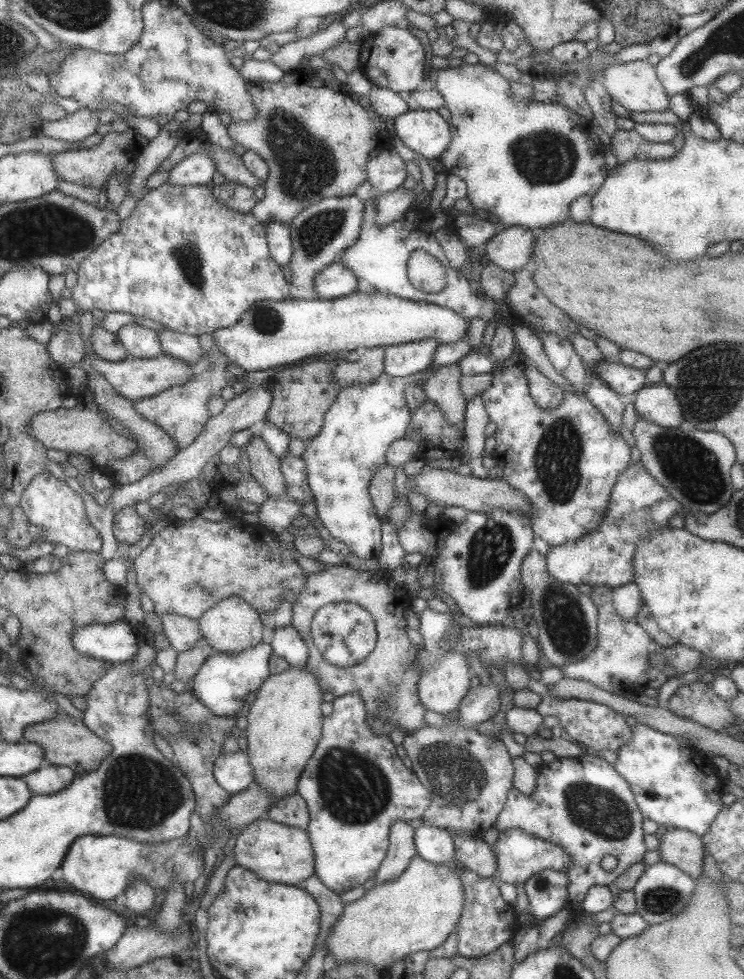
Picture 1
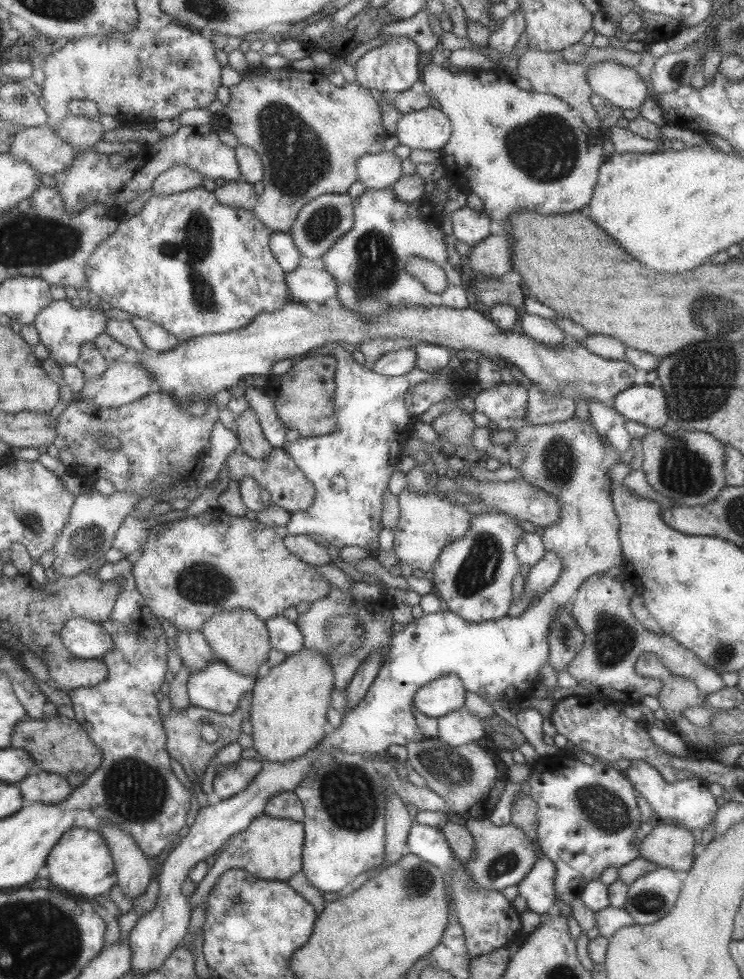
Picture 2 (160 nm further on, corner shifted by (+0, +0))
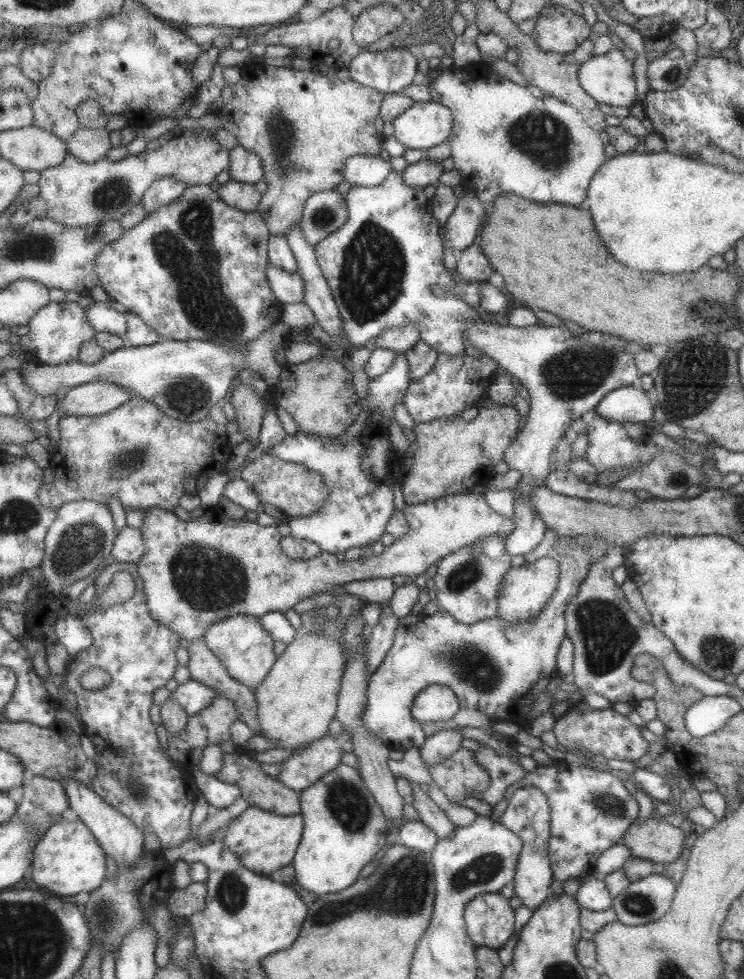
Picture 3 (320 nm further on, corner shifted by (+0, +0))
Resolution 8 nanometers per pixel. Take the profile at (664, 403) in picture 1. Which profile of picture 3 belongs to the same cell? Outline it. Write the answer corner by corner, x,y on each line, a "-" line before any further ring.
638,385
619,387
608,392
593,408
596,416
610,422
653,425
653,408
646,391

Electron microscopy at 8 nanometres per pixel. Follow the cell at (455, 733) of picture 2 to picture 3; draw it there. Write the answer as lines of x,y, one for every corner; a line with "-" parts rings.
451,728
426,737
424,743
418,747
421,762
427,768
445,760
460,748
461,739
461,735
457,731
451,731

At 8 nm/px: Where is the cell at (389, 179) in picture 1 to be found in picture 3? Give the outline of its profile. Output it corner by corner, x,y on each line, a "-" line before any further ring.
355,155
342,162
342,175
351,185
372,187
381,184
391,170
389,161
379,156

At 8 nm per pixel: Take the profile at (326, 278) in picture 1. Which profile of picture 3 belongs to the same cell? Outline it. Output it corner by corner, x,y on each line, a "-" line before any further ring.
269,263
265,269
265,278
279,302
291,304
303,300
303,281
297,271
285,272
281,267

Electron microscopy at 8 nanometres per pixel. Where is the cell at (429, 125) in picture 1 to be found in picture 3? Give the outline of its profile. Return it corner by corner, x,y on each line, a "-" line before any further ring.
431,101
411,103
401,114
397,115
391,124
394,126
392,136
405,148
415,148
425,152
428,148
446,141
453,126
452,114
449,108

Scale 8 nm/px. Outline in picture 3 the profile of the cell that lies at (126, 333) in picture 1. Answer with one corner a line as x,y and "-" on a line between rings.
94,300
85,308
84,313
93,330
116,334
122,338
125,347
129,346
125,338
126,318
123,313
117,312
105,301

